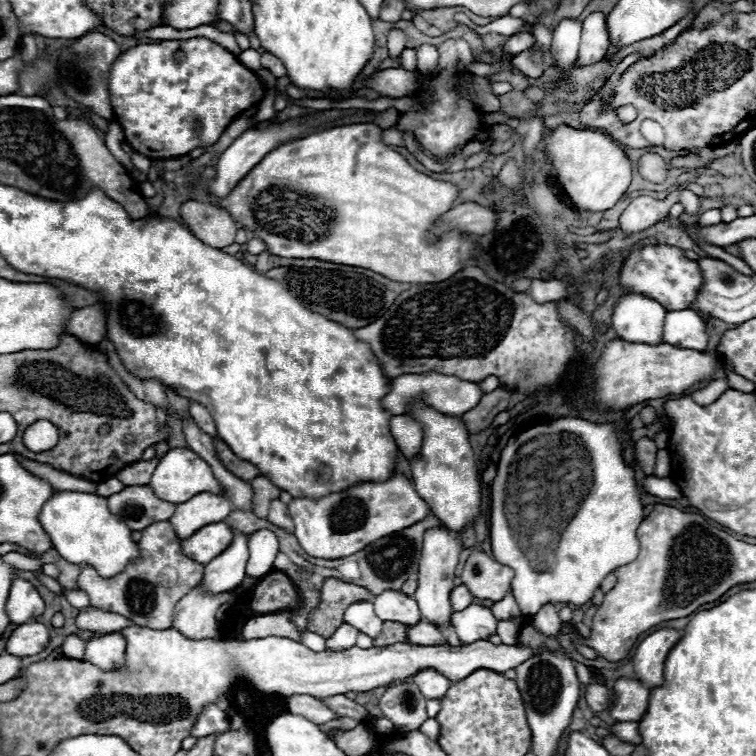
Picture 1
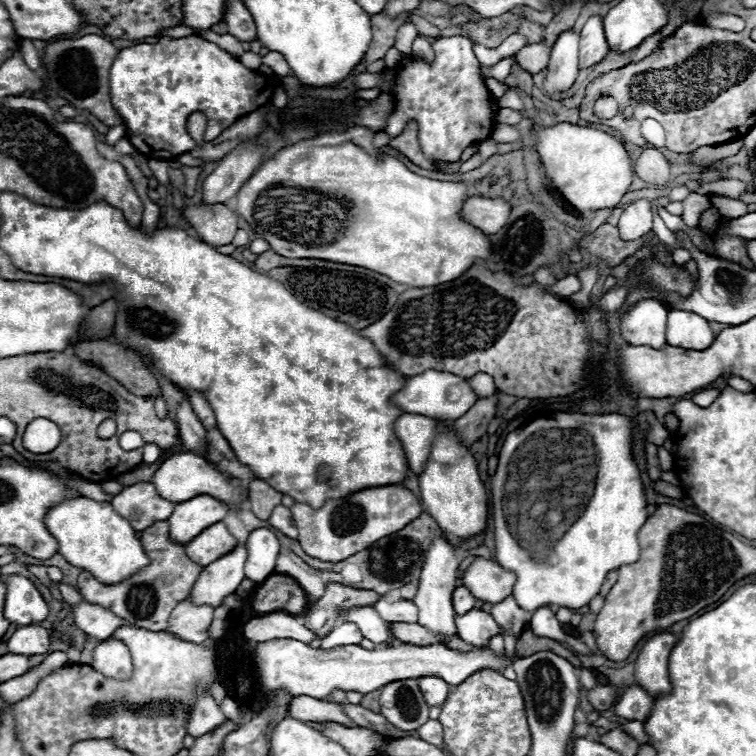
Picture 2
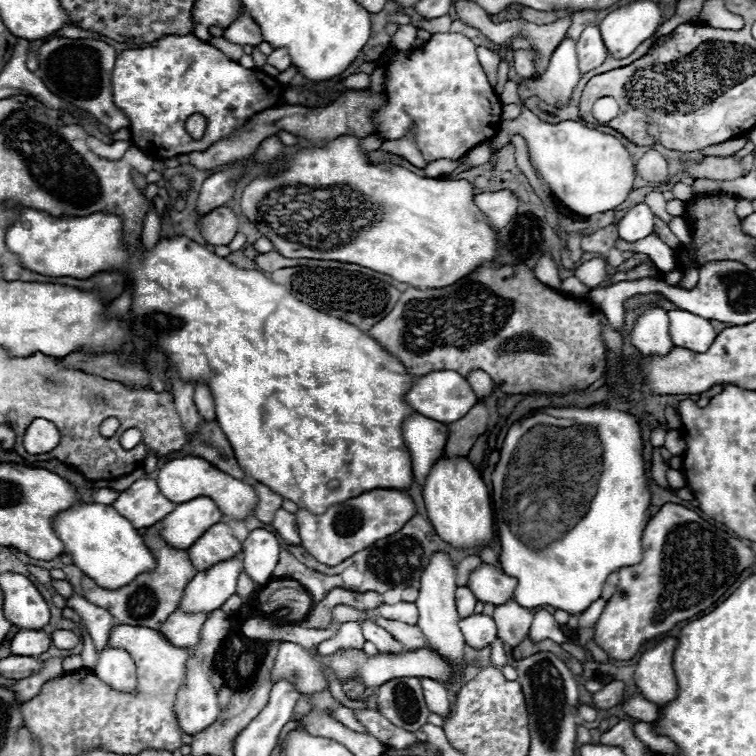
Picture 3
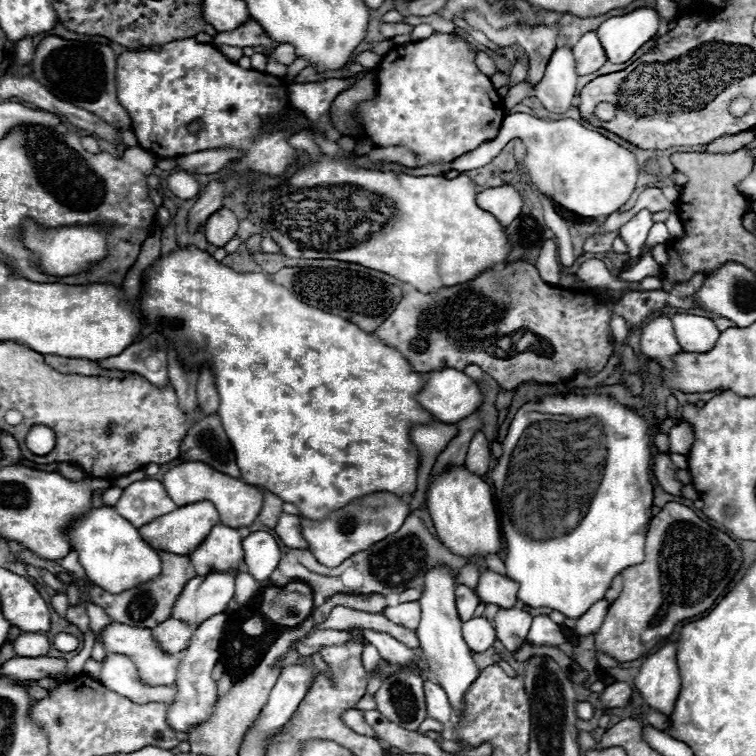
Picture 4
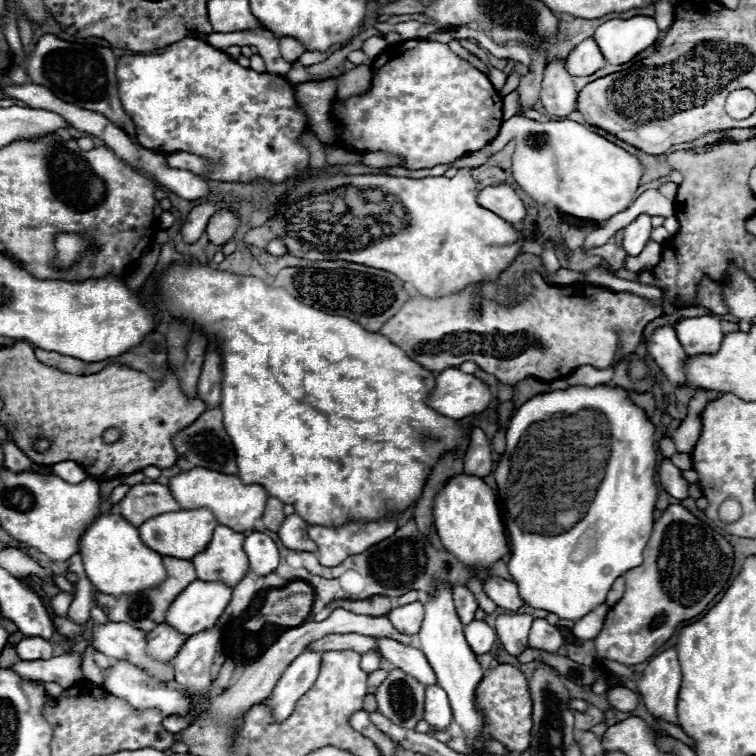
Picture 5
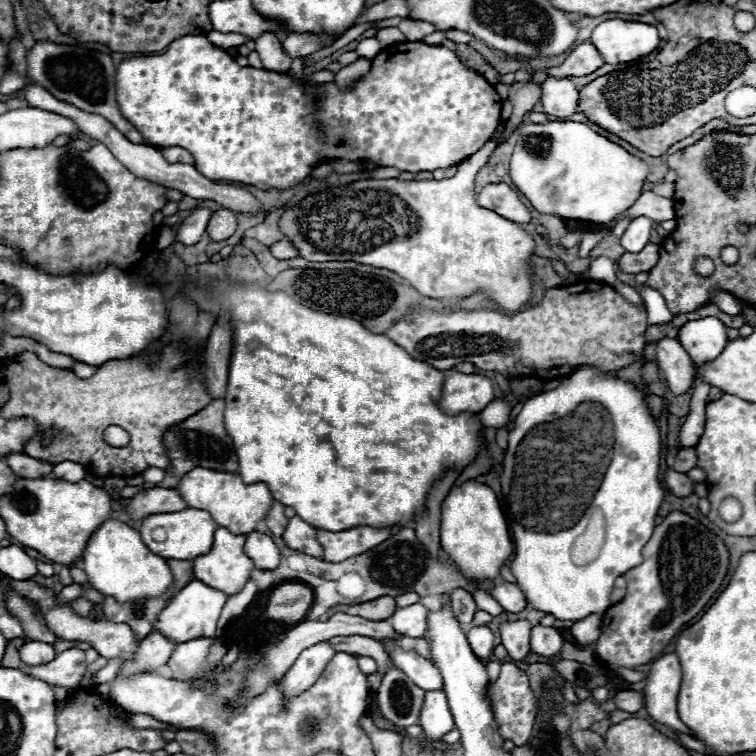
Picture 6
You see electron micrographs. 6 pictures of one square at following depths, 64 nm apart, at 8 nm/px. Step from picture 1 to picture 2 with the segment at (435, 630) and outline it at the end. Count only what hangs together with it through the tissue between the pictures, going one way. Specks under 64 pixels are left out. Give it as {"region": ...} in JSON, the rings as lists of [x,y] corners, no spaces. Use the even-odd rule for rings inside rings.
{"region":[[[392,622],[392,632],[400,642],[414,642],[416,646],[430,646],[438,642],[438,638],[426,626],[420,624]]]}

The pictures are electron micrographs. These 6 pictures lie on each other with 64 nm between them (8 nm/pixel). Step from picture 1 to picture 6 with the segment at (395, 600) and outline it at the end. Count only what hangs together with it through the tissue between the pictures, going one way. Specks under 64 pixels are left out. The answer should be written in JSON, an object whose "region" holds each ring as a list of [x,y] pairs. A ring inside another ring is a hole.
{"region":[[[420,602],[398,608],[392,616],[394,616],[394,630],[398,630],[404,636],[420,638],[426,630],[426,608]]]}

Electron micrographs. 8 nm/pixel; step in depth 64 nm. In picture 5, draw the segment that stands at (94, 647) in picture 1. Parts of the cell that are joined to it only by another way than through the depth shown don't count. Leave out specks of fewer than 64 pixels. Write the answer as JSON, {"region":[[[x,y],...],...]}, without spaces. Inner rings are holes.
{"region":[[[116,660],[114,664],[110,664],[106,668],[102,686],[106,690],[110,690],[110,694],[130,702],[130,706],[134,706],[138,710],[160,708],[164,716],[172,716],[172,714],[186,714],[192,708],[192,700],[182,696],[182,686],[178,686],[178,682],[158,682],[158,680],[150,678],[148,674],[144,674],[134,664],[130,664],[128,660]]]}

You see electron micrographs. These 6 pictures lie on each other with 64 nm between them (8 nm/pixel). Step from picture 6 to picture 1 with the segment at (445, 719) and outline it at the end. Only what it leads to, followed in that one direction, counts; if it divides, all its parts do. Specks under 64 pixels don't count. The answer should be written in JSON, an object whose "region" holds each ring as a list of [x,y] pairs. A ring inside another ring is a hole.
{"region":[[[430,668],[414,674],[412,682],[422,690],[422,694],[426,698],[442,698],[446,694],[446,690],[452,686],[452,682],[446,676],[442,676],[438,670],[430,670]]]}

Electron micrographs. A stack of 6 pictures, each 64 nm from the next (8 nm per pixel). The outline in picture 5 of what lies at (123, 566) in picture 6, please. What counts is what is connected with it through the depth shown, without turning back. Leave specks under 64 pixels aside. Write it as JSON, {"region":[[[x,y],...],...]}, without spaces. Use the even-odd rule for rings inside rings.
{"region":[[[102,512],[94,518],[94,522],[80,536],[78,552],[82,556],[88,580],[96,586],[96,590],[102,590],[106,594],[134,594],[138,590],[158,586],[158,582],[166,578],[162,556],[140,540],[136,526],[112,512]]]}

